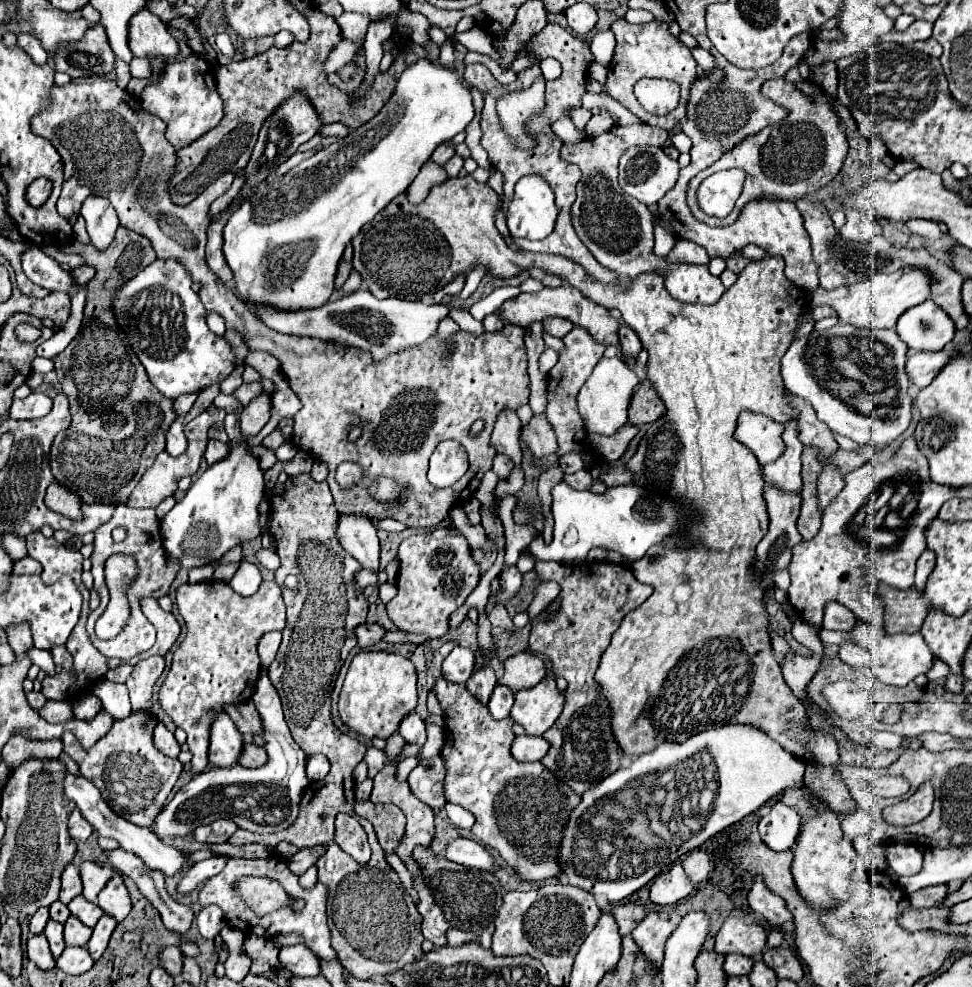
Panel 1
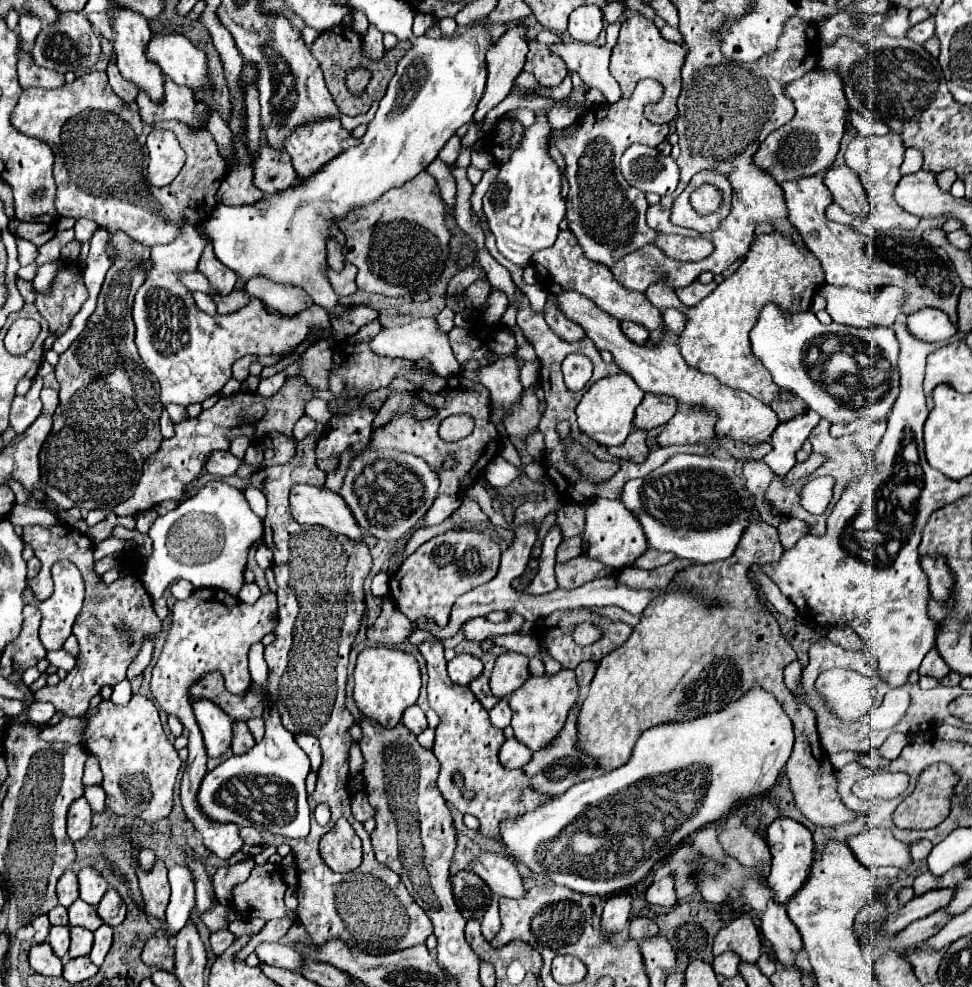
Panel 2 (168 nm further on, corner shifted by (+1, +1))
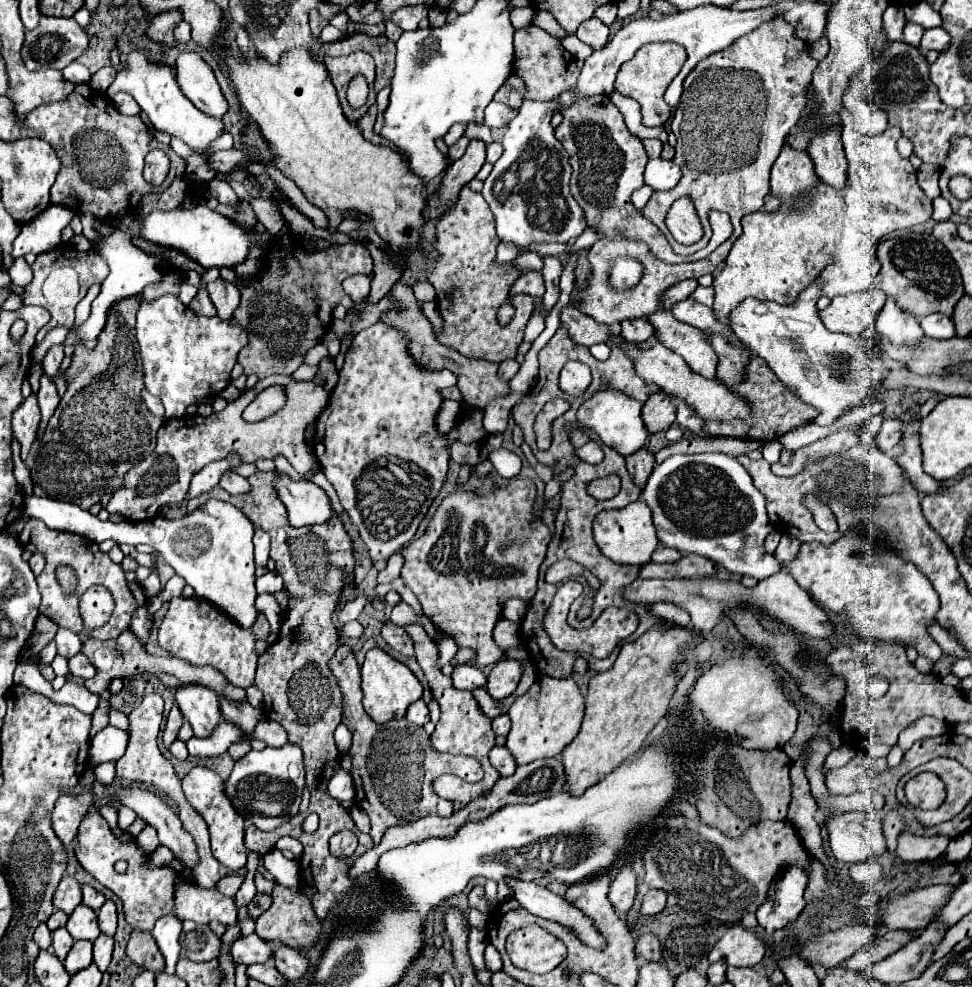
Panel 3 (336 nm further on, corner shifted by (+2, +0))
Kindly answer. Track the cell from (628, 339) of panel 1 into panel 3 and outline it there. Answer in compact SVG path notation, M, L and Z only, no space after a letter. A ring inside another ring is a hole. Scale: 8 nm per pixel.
M638 318L638 320L624 320L622 322L622 332L620 336L626 340L626 342L632 342L632 344L642 344L646 342L650 336L654 334L654 328L650 322Z

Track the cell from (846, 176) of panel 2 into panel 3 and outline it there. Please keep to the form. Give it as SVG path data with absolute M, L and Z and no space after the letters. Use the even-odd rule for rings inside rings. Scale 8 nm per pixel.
M828 128L816 138L812 138L808 154L814 162L820 180L842 192L848 182L848 160L842 150L840 128Z

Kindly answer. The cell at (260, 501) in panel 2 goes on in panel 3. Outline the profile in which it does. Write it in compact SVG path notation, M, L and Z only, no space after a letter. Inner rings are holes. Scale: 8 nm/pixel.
M256 528L256 534L254 534L254 560L256 560L258 566L266 566L268 552L270 552L270 538L264 534L262 528Z

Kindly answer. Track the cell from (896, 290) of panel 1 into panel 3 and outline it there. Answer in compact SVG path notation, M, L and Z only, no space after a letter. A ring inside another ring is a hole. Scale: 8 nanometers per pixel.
M870 288L866 292L832 298L830 306L820 312L820 318L830 332L844 332L856 336L876 322L884 304L886 294Z

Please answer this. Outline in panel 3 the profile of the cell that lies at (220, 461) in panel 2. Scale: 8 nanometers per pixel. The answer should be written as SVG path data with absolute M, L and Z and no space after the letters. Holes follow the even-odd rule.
M226 470L220 478L220 486L228 492L228 494L246 494L250 490L250 484L244 476L232 472L232 470Z

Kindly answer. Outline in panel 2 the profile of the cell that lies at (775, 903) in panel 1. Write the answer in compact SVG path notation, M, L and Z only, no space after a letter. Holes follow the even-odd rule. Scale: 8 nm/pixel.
M769 899L767 911L761 915L761 933L775 959L783 967L795 967L795 959L803 947L803 941L783 905Z

